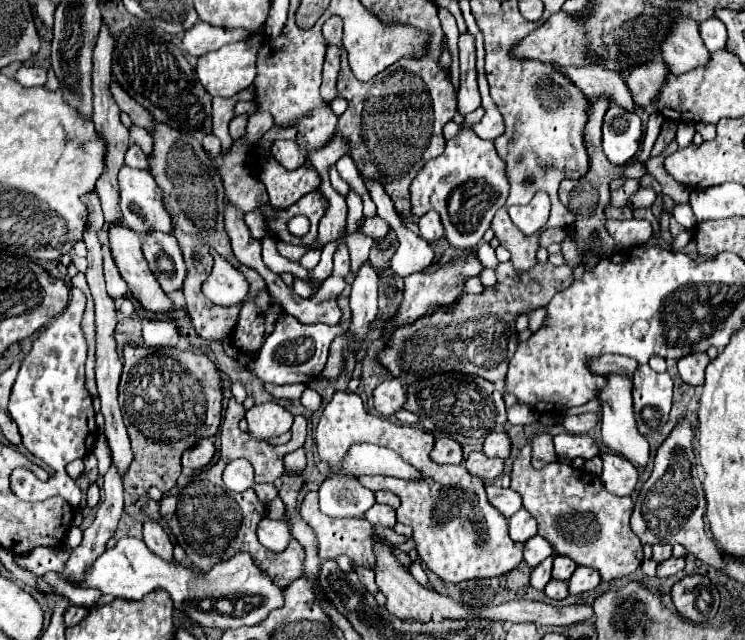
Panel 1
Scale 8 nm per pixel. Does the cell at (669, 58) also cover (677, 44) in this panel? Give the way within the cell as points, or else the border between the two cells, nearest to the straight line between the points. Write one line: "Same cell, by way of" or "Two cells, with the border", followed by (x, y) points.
Same cell, by way of (669, 46)

